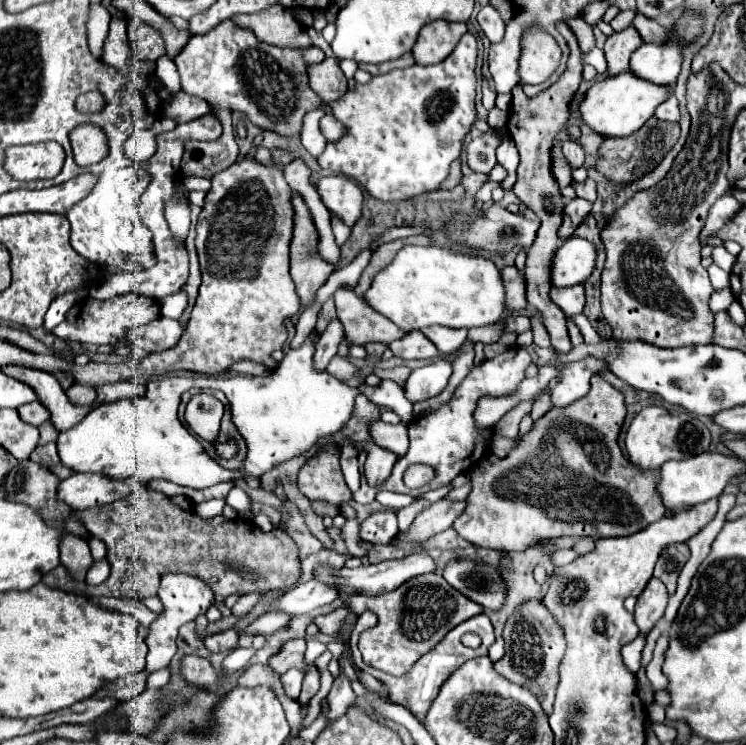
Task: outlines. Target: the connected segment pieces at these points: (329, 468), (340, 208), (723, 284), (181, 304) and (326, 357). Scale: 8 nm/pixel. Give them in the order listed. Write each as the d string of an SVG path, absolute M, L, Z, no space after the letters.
M326 443L320 453L300 469L298 489L310 501L324 501L330 505L350 501L350 489L344 481L334 443Z
M330 175L322 177L314 187L330 213L342 219L348 227L356 225L362 217L362 191L356 181L342 175Z
M712 264L707 269L712 286L716 291L730 286L730 274L719 268L716 264Z
M174 293L174 297L162 297L160 299L160 309L164 317L170 319L180 319L180 315L186 309L186 293Z
M332 319L326 331L320 335L320 341L316 343L316 353L314 353L314 363L316 369L326 369L328 361L336 355L338 345L344 341L344 329L338 319Z

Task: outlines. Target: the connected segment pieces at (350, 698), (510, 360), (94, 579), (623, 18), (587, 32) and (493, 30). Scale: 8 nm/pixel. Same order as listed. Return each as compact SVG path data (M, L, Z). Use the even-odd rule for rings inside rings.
M344 673L338 679L334 679L334 685L332 685L326 699L328 699L328 705L330 705L328 719L326 719L328 725L330 725L330 721L336 721L338 717L342 717L346 713L346 709L350 709L350 705L356 703L356 695L354 695L350 681L346 679Z
M518 347L504 351L502 355L496 355L494 359L486 359L480 365L474 365L470 375L460 383L460 387L454 391L454 397L446 405L442 405L436 413L418 417L418 419L408 423L410 447L408 447L406 455L398 457L398 461L394 463L392 475L388 477L384 489L418 497L418 495L422 495L422 493L426 493L430 489L438 489L442 485L448 485L456 475L466 473L470 469L470 465L474 465L478 459L482 459L486 455L486 445L484 445L482 437L478 433L474 433L474 419L472 419L474 403L482 395L500 397L500 395L512 393L516 389L516 385L518 385L518 377L520 379L524 377L524 371L526 371L528 365L530 365L530 357L526 355L524 349L518 349ZM412 463L428 463L428 465L432 465L438 471L436 479L432 483L428 483L426 487L408 489L404 485L404 481L402 481L402 473Z
M102 559L102 561L94 561L92 567L90 567L88 573L86 573L86 583L98 585L98 583L102 583L108 575L110 575L110 565L108 565L104 559Z
M620 11L612 21L610 21L610 25L612 25L612 29L614 31L622 31L622 29L626 29L628 25L632 25L632 19L636 17L636 11Z
M578 17L578 19L574 19L574 21L568 21L568 25L570 25L570 29L576 33L582 53L588 53L588 51L592 51L592 49L596 47L594 31L592 31L592 27L590 27L584 19Z
M486 5L478 13L478 25L482 27L484 35L490 39L490 43L498 43L504 37L506 23L500 19L500 13L492 9L492 5Z

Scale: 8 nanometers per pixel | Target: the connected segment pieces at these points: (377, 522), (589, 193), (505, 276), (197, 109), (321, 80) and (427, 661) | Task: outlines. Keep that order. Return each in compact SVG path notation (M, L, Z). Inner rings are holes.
M376 511L360 525L360 537L376 545L390 541L398 531L397 516L391 511Z
M588 177L584 183L572 181L572 189L574 189L576 195L582 197L582 199L588 199L588 201L594 201L594 199L596 199L596 181L590 179L590 177Z
M516 267L502 269L502 283L506 285L506 311L526 309L526 285Z
M184 91L176 93L174 99L168 105L164 105L164 115L174 119L176 123L194 121L194 119L206 115L208 111L210 111L210 105L206 101L202 101L200 97L186 95Z
M326 59L320 65L308 67L310 87L324 101L338 101L346 93L346 77L338 67L338 59Z
M480 613L480 615L476 615L476 617L470 617L470 619L464 621L464 623L456 625L452 631L448 631L446 637L444 637L434 649L430 649L426 655L422 655L422 657L412 665L412 669L410 669L406 675L402 675L402 677L392 677L392 675L386 675L386 673L382 673L382 671L376 671L376 669L372 669L372 667L370 667L370 671L366 671L366 673L374 675L380 683L384 683L384 685L382 685L382 691L388 695L388 699L390 699L392 703L402 705L402 707L408 709L420 723L424 723L424 717L426 717L426 713L428 713L428 709L430 709L434 697L438 697L440 687L442 687L444 681L450 677L450 673L454 673L454 669L458 669L458 665L464 665L468 659L474 659L474 657L480 657L480 655L488 655L488 647L490 647L492 643L494 643L492 623L490 623L490 619L488 619L486 613ZM470 631L476 633L476 635L480 635L480 639L482 639L482 645L480 645L478 649L468 649L468 647L462 645L462 635L464 635L464 633L470 633Z

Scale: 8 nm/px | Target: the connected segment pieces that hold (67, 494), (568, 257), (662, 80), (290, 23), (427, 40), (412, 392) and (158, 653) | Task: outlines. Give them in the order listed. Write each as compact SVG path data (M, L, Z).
M74 473L68 479L60 481L58 485L58 501L66 503L72 511L84 511L92 509L94 505L110 505L118 499L124 499L126 495L132 493L130 481L114 481L104 475L84 475L84 473Z
M568 237L554 253L550 265L552 287L568 287L584 283L594 271L596 249L590 241L580 237Z
M644 43L630 57L630 71L644 81L654 81L656 85L674 85L680 73L682 53L680 43L650 45Z
M276 5L262 13L252 15L232 15L230 17L242 29L250 29L258 41L276 45L276 47L294 47L294 25L296 19L284 7Z
M432 21L424 25L418 33L418 41L414 43L412 55L418 65L436 65L444 61L454 47L458 45L460 37L466 33L466 23L450 23L450 21Z
M438 361L438 363L426 365L426 367L418 367L406 379L404 395L412 403L430 399L448 385L450 375L452 375L452 365L448 361Z
M168 573L162 577L160 581L160 589L158 589L158 597L164 603L164 613L160 613L160 619L152 625L148 625L150 633L146 637L148 643L148 655L146 655L146 671L154 673L158 669L168 667L170 659L176 653L176 637L178 637L178 629L180 625L194 621L200 613L206 613L208 605L214 601L214 593L206 587L206 583L198 577L192 575L184 575L184 573Z

